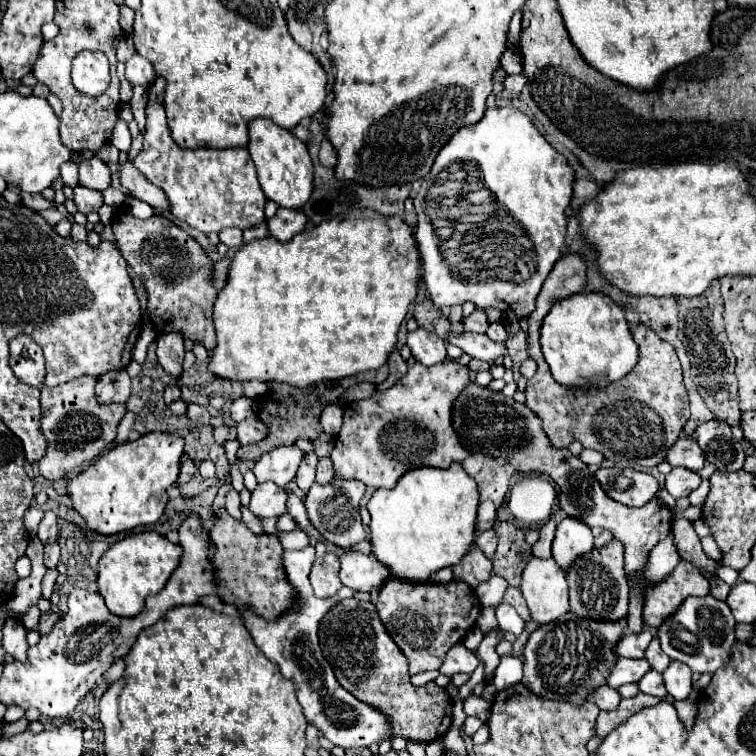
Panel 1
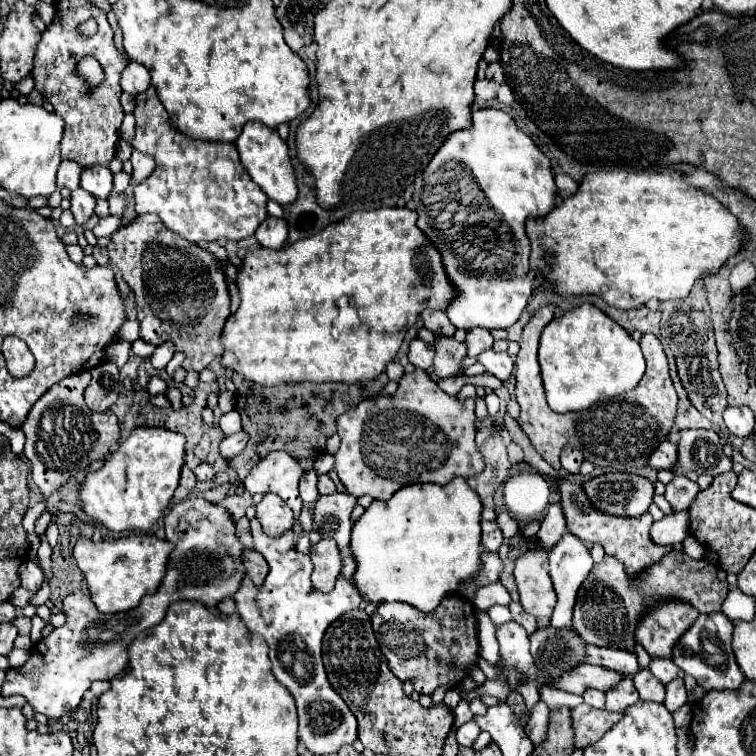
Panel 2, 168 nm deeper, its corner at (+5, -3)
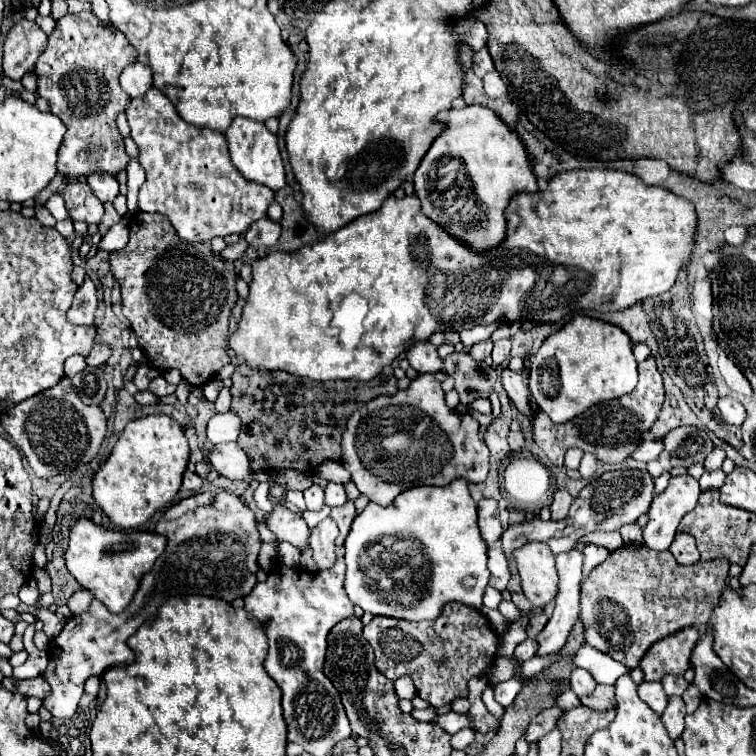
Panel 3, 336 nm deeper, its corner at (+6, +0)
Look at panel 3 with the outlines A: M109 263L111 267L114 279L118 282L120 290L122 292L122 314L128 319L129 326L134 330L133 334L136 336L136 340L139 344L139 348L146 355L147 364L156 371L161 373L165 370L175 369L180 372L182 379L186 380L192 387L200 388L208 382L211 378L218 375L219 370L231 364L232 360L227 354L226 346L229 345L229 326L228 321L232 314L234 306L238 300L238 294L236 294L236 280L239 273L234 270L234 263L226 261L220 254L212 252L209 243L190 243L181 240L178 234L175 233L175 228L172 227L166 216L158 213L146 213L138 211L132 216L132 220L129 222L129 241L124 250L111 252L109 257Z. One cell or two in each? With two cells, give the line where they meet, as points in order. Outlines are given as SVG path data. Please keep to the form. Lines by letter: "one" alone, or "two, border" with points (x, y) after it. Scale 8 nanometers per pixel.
A: one

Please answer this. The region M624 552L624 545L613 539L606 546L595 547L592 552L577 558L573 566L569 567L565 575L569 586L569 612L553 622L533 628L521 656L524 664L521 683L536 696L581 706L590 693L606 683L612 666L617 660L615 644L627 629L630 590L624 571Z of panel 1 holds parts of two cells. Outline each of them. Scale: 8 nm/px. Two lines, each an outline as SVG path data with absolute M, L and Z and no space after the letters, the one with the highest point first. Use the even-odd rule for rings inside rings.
M613 539L602 548L577 558L565 575L569 586L569 611L581 618L597 621L618 621L627 618L629 611L629 583L624 571L625 548Z
M572 611L567 612L561 618L548 624L533 628L529 635L528 643L525 645L521 656L524 671L522 684L528 687L536 696L548 700L571 702L572 705L581 706L589 694L598 686L606 683L612 666L617 657L614 651L615 644L623 637L627 629L627 618L618 621L597 621L581 618Z

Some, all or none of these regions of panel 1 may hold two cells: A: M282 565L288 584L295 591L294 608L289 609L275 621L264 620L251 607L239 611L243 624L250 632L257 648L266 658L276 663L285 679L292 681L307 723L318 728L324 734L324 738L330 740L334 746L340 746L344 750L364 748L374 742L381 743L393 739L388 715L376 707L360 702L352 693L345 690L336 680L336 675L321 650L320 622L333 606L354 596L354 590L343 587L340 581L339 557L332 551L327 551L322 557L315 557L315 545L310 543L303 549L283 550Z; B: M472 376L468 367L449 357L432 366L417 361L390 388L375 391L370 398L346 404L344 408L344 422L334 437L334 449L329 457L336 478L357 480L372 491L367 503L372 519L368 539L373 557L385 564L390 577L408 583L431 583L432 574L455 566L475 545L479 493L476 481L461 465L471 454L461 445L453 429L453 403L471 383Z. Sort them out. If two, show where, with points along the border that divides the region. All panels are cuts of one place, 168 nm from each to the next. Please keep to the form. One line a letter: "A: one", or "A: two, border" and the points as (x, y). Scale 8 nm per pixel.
A: two, border (315, 557), (308, 574), (312, 592), (317, 596), (330, 596), (343, 587)
B: two, border (460, 465), (453, 462), (447, 468), (411, 468), (393, 487), (371, 490)

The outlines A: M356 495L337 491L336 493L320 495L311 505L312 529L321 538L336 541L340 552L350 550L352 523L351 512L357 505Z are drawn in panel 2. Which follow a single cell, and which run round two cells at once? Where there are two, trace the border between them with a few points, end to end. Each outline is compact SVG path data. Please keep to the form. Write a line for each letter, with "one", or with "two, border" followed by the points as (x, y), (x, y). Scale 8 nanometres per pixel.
A: one

